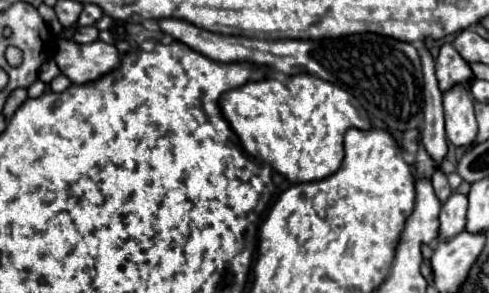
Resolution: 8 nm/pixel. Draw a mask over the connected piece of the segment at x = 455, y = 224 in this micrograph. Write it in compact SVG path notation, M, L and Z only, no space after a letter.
M453 193L441 207L439 221L441 221L439 239L447 239L453 237L455 233L461 233L467 225L467 195Z

